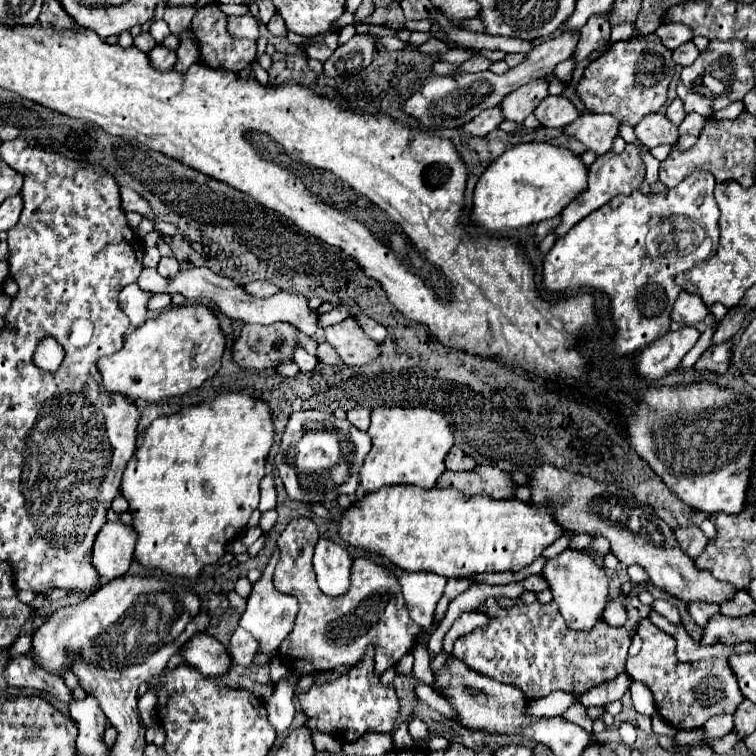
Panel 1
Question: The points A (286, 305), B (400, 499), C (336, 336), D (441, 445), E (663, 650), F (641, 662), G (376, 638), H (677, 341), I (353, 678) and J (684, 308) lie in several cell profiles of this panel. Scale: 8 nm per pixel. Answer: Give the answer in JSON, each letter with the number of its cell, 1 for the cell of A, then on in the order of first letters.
{"A":1,"B":2,"C":3,"D":4,"E":5,"F":5,"G":6,"H":7,"I":8,"J":9}

